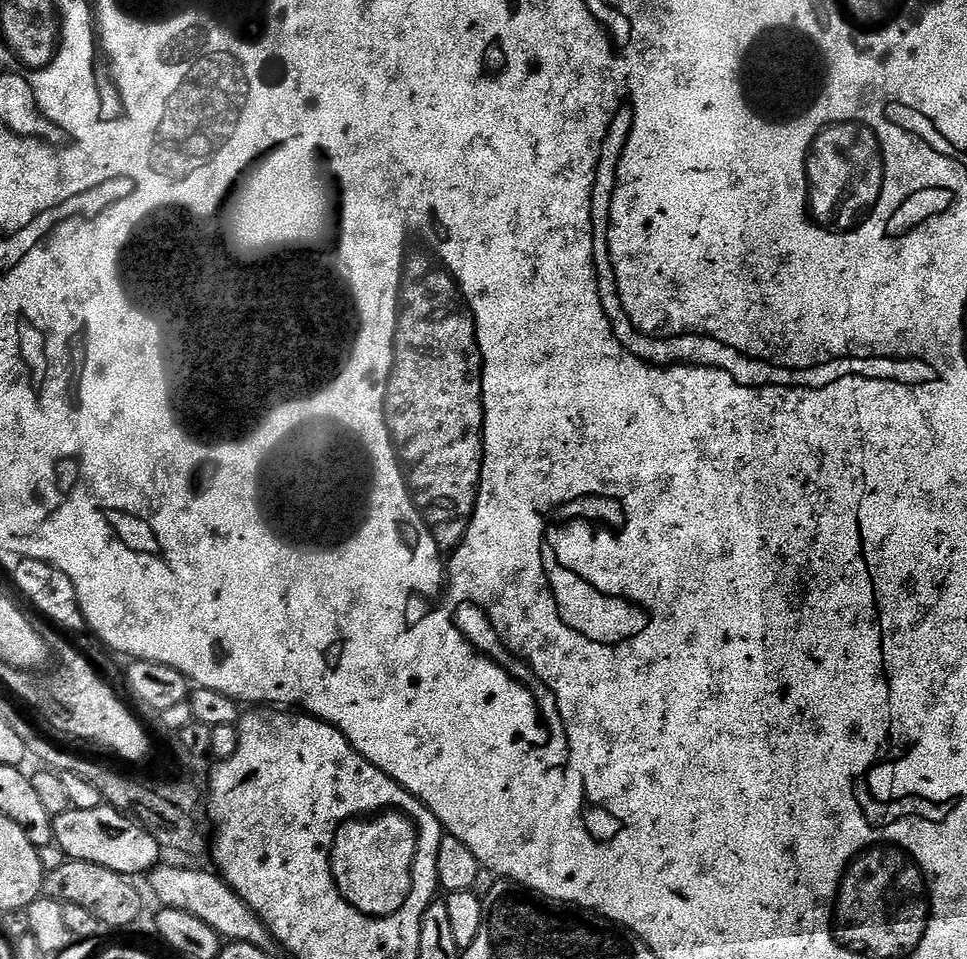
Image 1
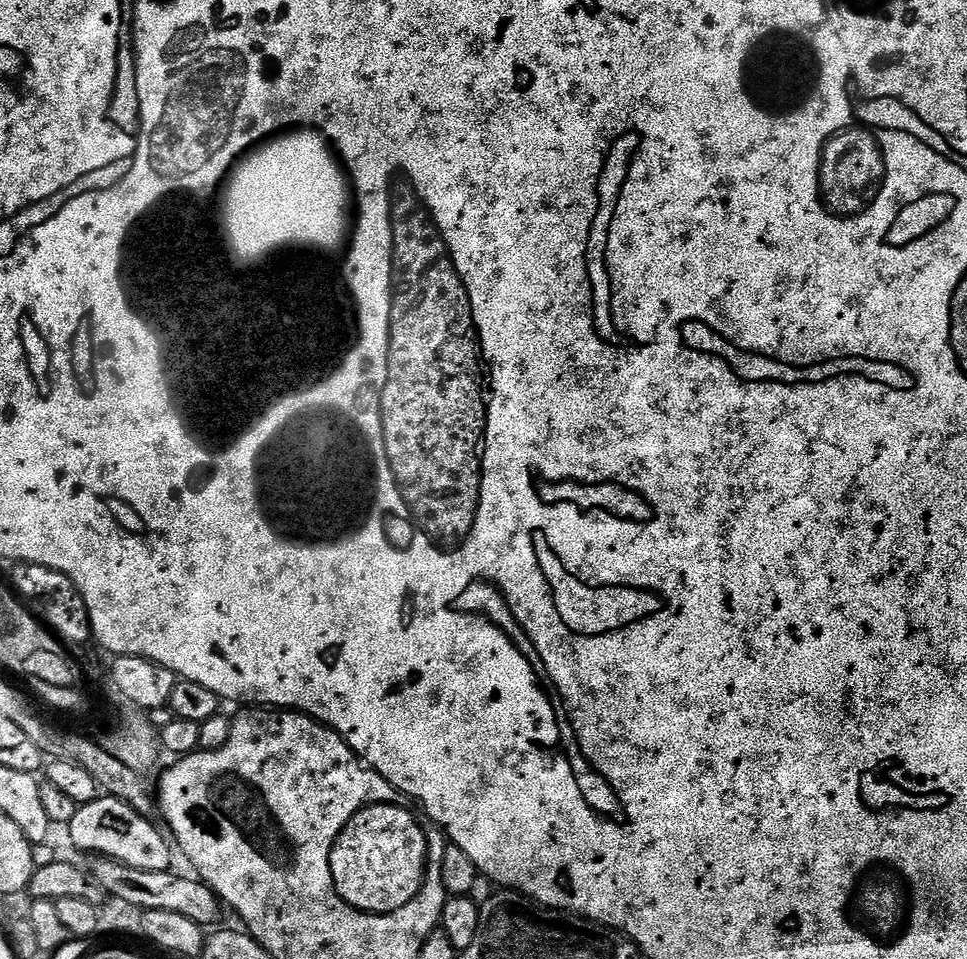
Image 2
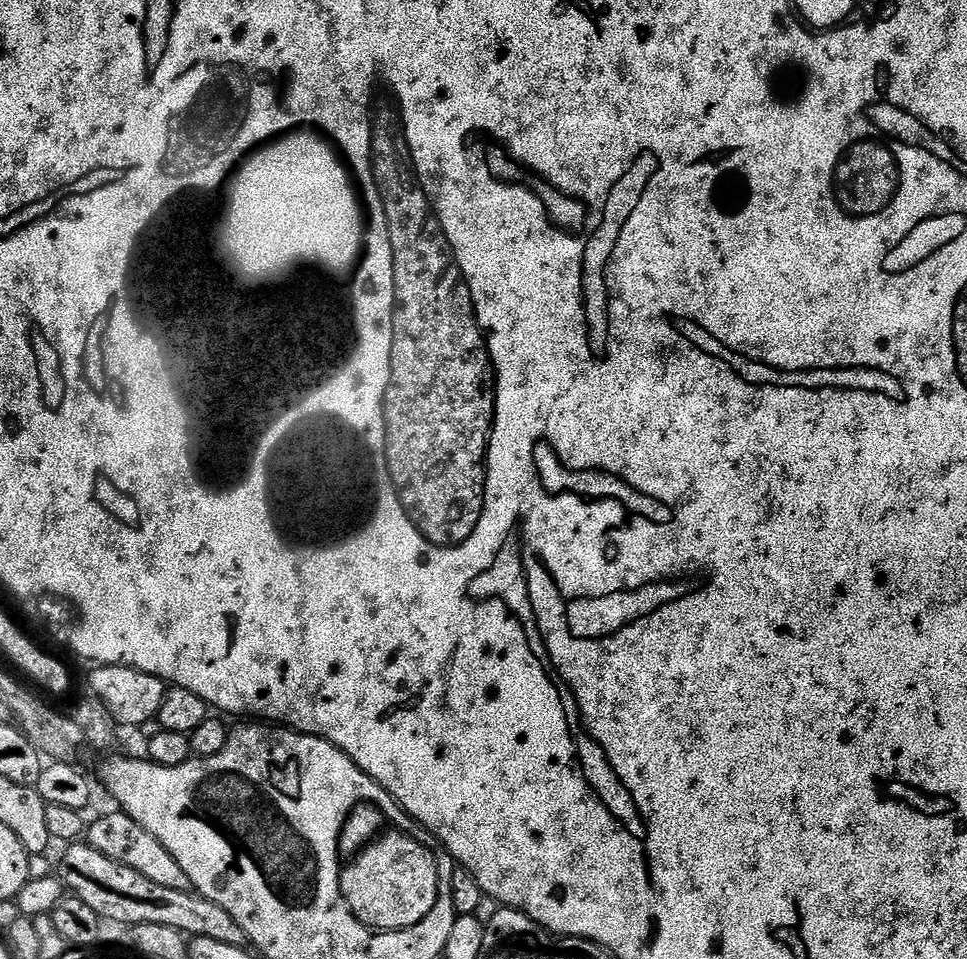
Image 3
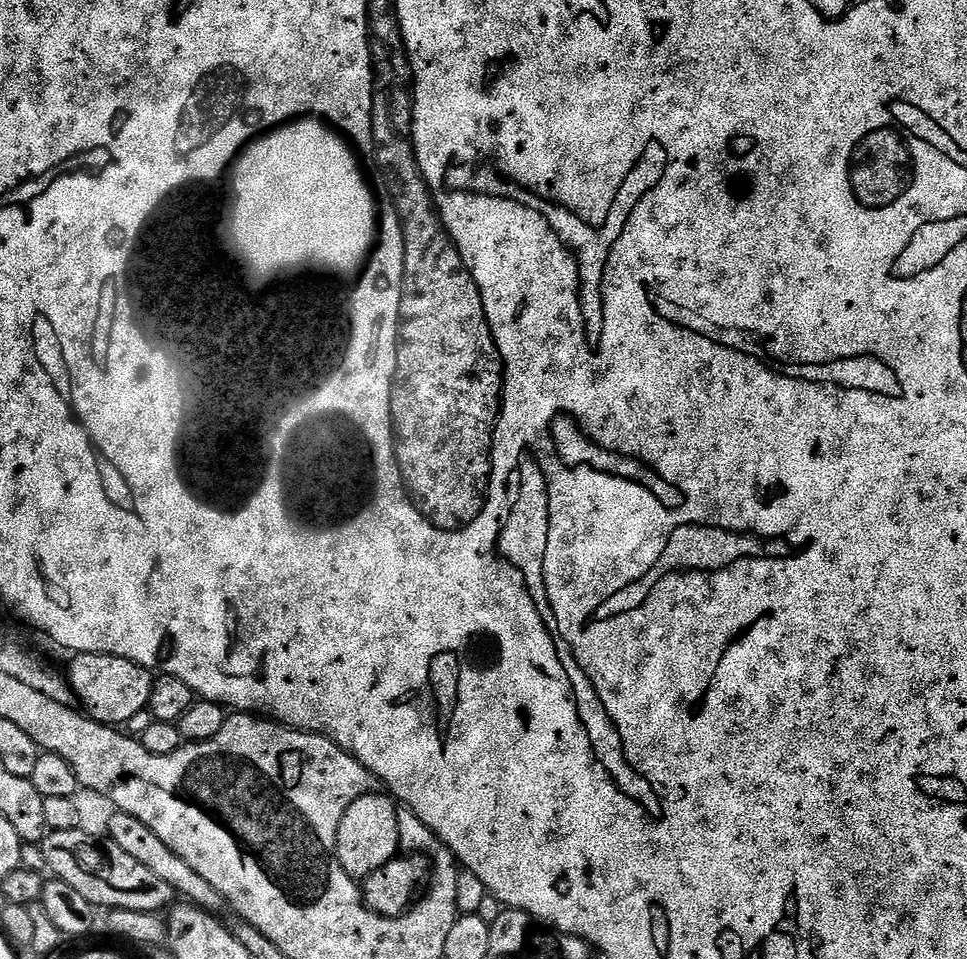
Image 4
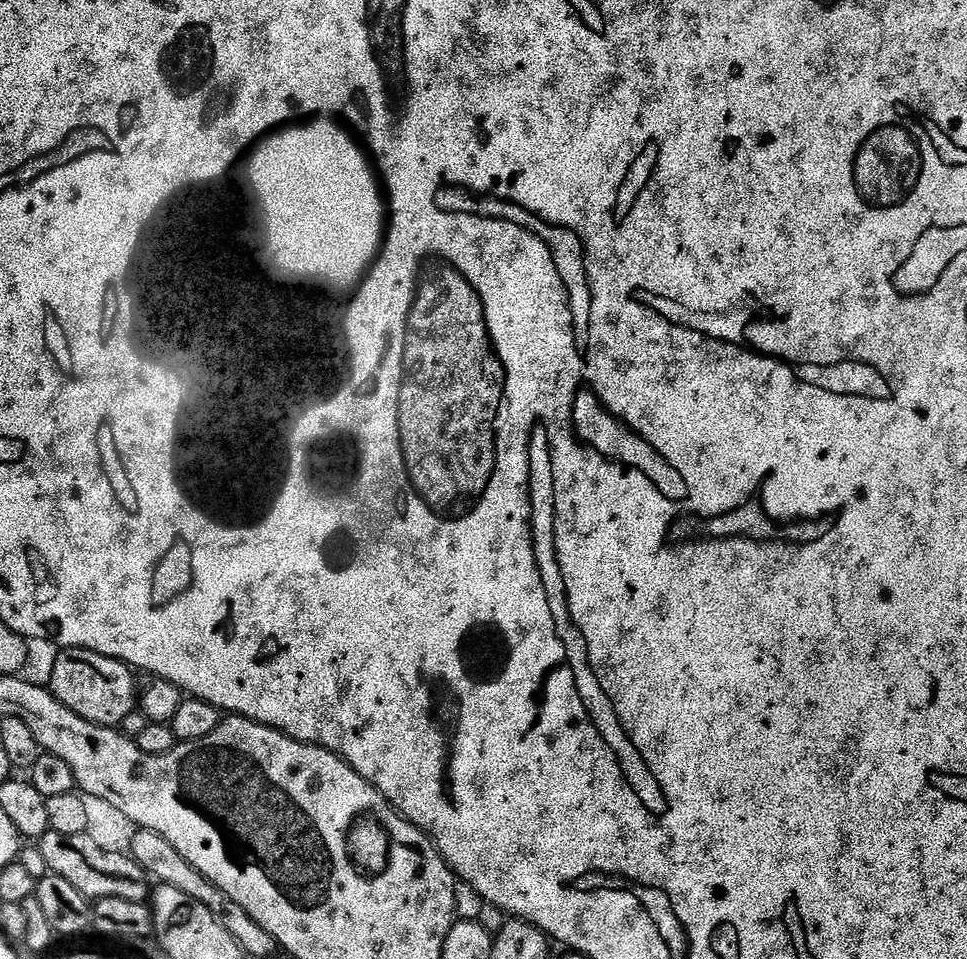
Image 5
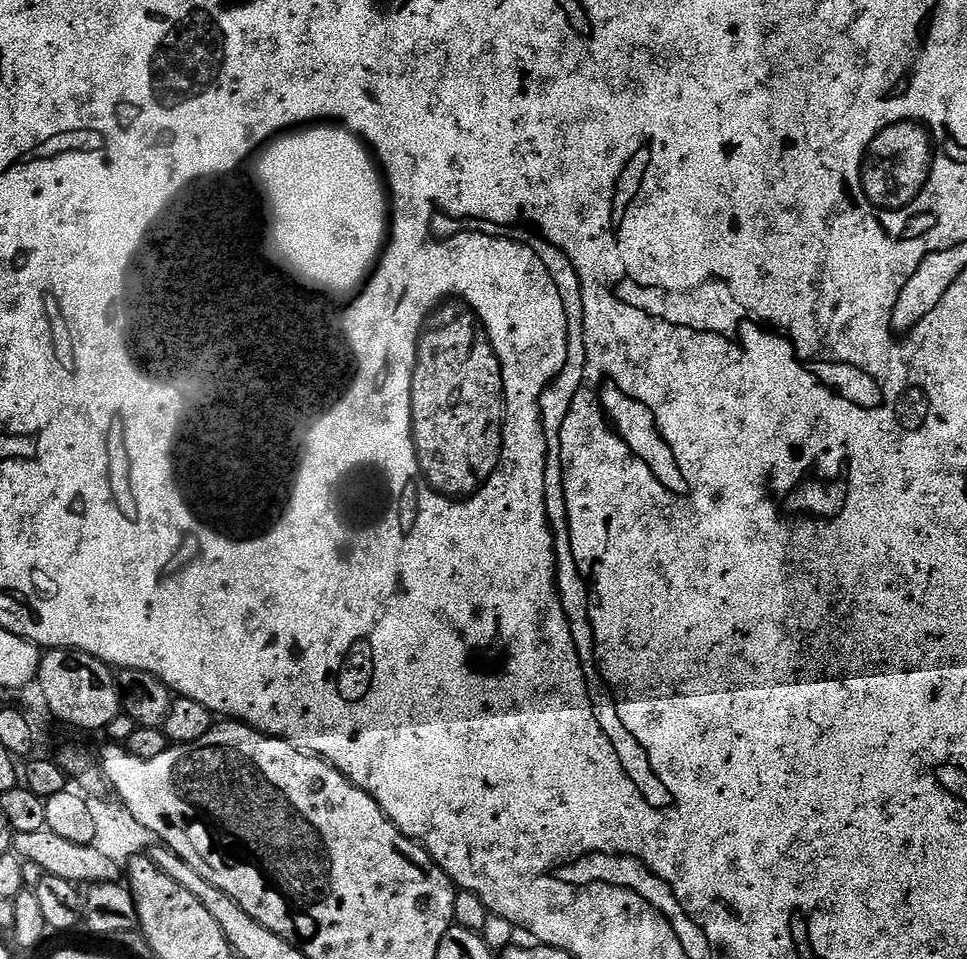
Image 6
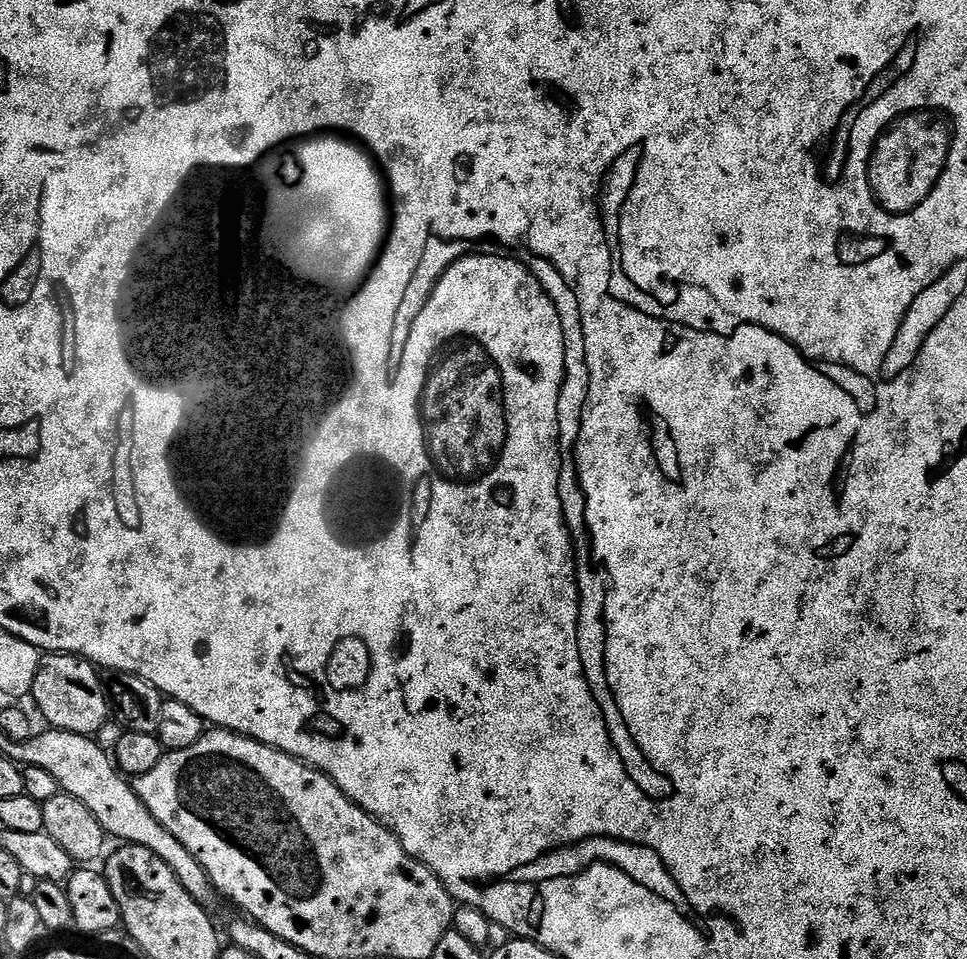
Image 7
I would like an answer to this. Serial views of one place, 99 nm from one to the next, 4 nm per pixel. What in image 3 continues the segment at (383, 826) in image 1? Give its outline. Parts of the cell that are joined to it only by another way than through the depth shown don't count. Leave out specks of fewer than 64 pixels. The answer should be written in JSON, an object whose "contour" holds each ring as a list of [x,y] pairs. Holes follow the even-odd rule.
{"contour":[[[398,830],[381,833],[368,845],[364,846],[348,863],[341,869],[340,888],[347,904],[360,921],[367,925],[384,920],[400,920],[406,918],[411,923],[416,923],[426,916],[434,908],[434,902],[440,894],[440,864],[436,850],[418,840],[416,837]]]}

